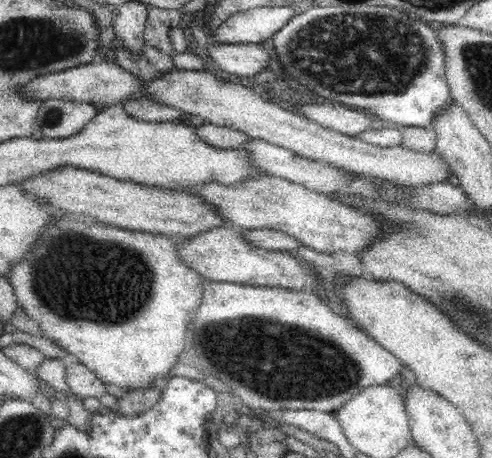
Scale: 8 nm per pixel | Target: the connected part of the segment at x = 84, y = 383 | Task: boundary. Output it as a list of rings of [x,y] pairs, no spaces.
[[[73,360],[67,361],[65,365],[65,381],[69,392],[80,399],[100,400],[105,394],[105,384],[82,363]]]

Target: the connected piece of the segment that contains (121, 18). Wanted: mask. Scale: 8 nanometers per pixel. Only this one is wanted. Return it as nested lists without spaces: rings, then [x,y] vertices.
[[[129,2],[116,10],[114,29],[116,36],[123,42],[123,46],[142,53],[141,46],[144,42],[143,34],[148,17],[148,6],[139,2]]]

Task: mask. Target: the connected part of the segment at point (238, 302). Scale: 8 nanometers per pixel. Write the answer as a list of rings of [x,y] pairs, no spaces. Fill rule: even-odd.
[[[204,281],[204,296],[202,296],[202,304],[196,312],[193,320],[193,357],[199,362],[205,372],[212,377],[218,378],[227,384],[232,392],[236,394],[240,402],[244,402],[252,408],[252,411],[259,413],[262,411],[280,412],[281,410],[320,410],[334,414],[340,410],[348,400],[352,400],[358,392],[366,390],[372,386],[380,386],[387,384],[392,377],[404,370],[401,360],[395,357],[391,352],[382,348],[374,339],[359,331],[342,317],[336,310],[332,310],[327,302],[323,302],[318,294],[310,291],[298,290],[280,290],[279,288],[258,288],[257,286],[234,284],[228,282],[207,282]]]

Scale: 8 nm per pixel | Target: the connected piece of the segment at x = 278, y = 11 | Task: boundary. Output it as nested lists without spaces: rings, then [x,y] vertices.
[[[290,5],[254,8],[232,16],[209,42],[262,44],[296,17]]]

